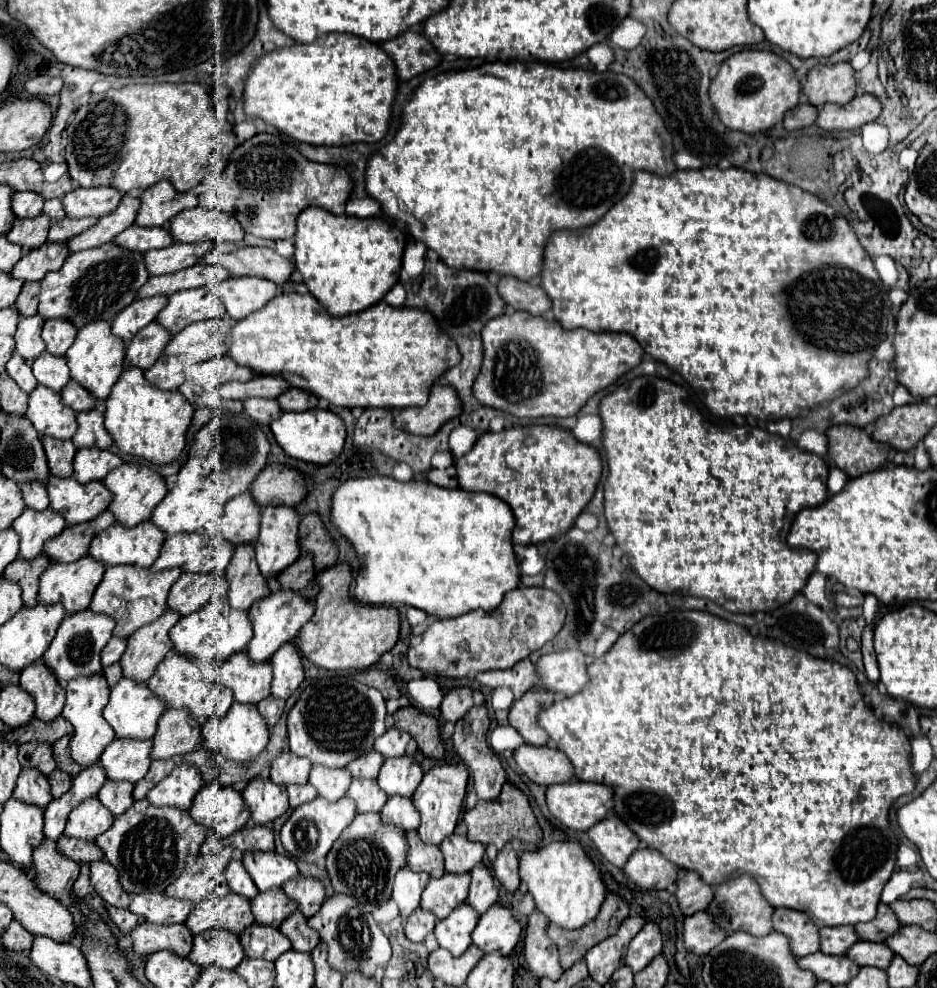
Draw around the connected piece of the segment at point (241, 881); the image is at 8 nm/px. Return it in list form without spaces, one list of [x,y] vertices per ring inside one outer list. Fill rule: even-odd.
[[[231,859],[231,863],[227,865],[227,871],[225,871],[225,877],[227,877],[227,885],[233,893],[237,893],[241,897],[247,897],[247,899],[257,897],[259,891],[257,891],[253,879],[249,877],[249,873],[245,871],[245,867],[239,859]]]

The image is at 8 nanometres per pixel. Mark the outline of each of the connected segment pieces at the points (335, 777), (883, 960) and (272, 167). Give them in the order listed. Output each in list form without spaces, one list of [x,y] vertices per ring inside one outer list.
[[[311,767],[309,783],[315,787],[317,795],[327,801],[337,801],[345,795],[347,787],[351,785],[351,777],[345,769],[329,769],[329,767]]]
[[[857,941],[853,947],[849,947],[847,957],[851,961],[859,963],[869,963],[869,967],[885,969],[887,963],[893,959],[893,951],[885,943],[867,943],[867,941]]]
[[[261,133],[231,153],[221,183],[213,189],[215,203],[211,205],[211,191],[205,191],[199,195],[199,205],[231,213],[247,233],[277,241],[295,235],[295,219],[307,207],[321,207],[333,215],[343,215],[349,193],[351,179],[345,169],[307,161],[281,137]]]

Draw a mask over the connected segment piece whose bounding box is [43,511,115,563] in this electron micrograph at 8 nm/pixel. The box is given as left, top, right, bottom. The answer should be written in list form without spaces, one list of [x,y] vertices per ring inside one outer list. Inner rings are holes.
[[[103,511],[99,517],[91,519],[91,523],[79,523],[75,527],[67,527],[59,535],[59,539],[51,539],[51,543],[43,547],[43,553],[55,563],[75,563],[87,555],[91,539],[113,523],[115,517],[109,511]]]

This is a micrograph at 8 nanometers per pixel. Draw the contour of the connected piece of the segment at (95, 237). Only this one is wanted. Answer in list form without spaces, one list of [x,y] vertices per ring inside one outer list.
[[[125,195],[115,211],[99,217],[99,221],[91,229],[71,237],[69,241],[65,241],[65,245],[67,245],[69,253],[99,247],[99,245],[111,241],[115,235],[119,235],[129,225],[133,225],[133,221],[135,221],[135,197]]]

